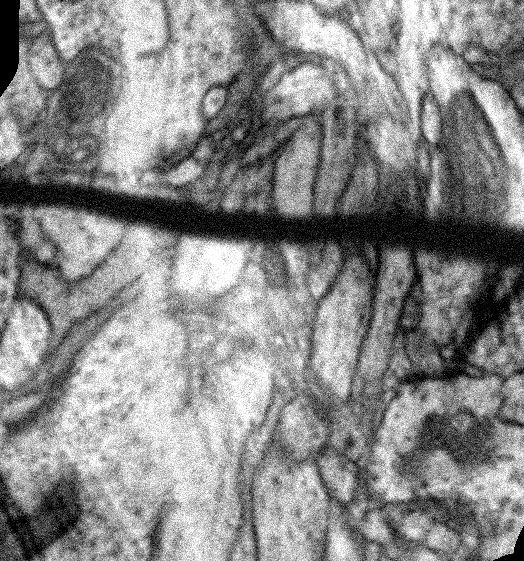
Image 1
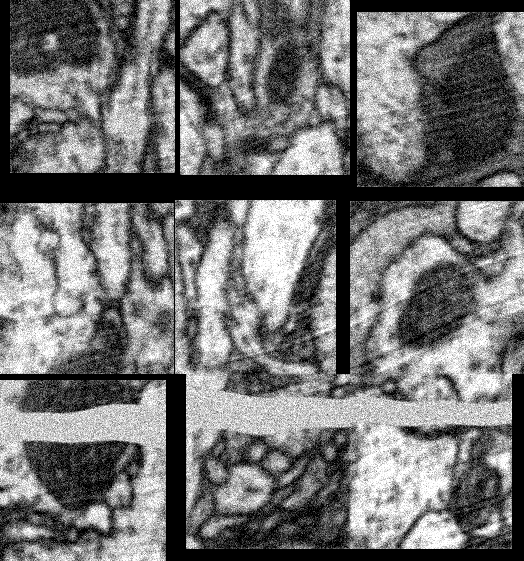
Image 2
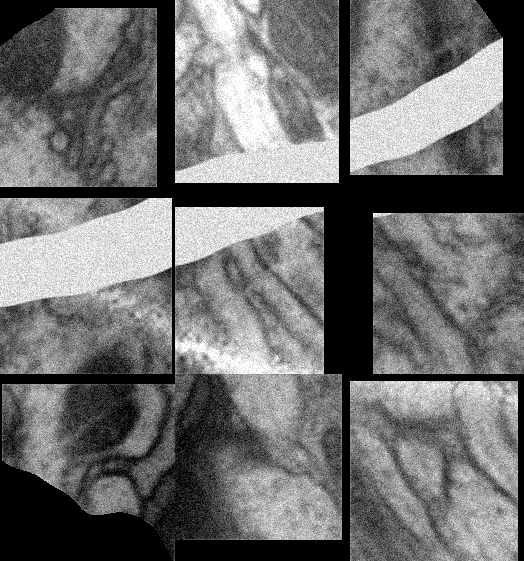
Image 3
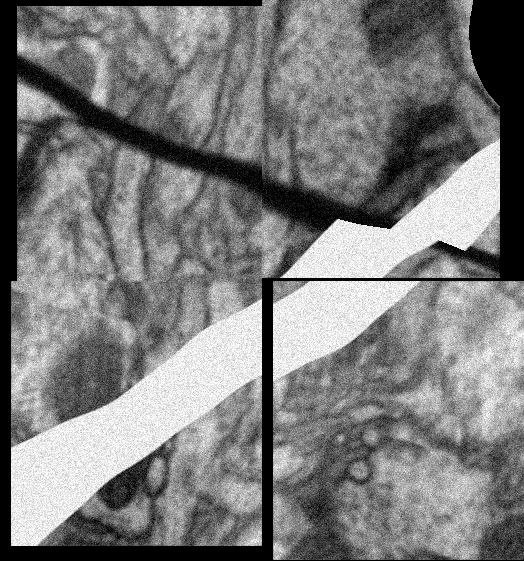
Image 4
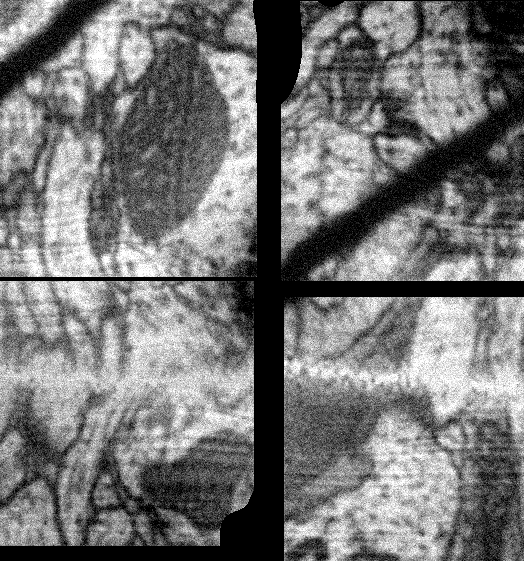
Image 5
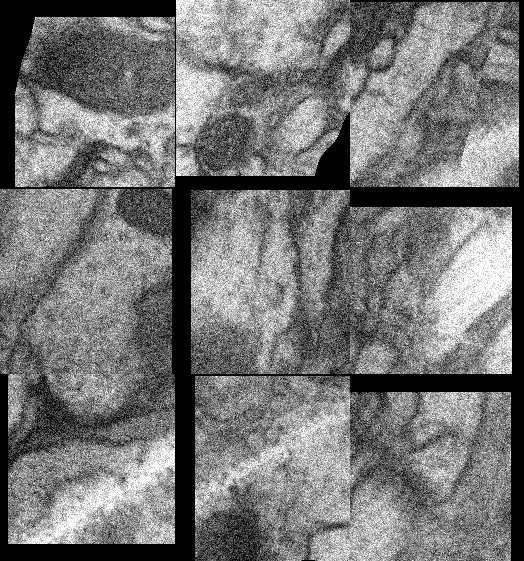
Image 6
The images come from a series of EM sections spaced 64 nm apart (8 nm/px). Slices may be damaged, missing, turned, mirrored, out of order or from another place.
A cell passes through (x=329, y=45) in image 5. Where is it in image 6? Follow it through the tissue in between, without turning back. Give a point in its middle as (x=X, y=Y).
(x=253, y=171)

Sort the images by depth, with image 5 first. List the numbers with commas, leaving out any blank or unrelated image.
5, 3, 2, 6, 4, 1

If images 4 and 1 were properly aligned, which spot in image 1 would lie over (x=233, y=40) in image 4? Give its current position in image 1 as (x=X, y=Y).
(x=258, y=469)

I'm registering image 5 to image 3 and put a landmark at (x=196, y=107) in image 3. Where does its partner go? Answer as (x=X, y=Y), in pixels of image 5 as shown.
(x=24, y=141)

